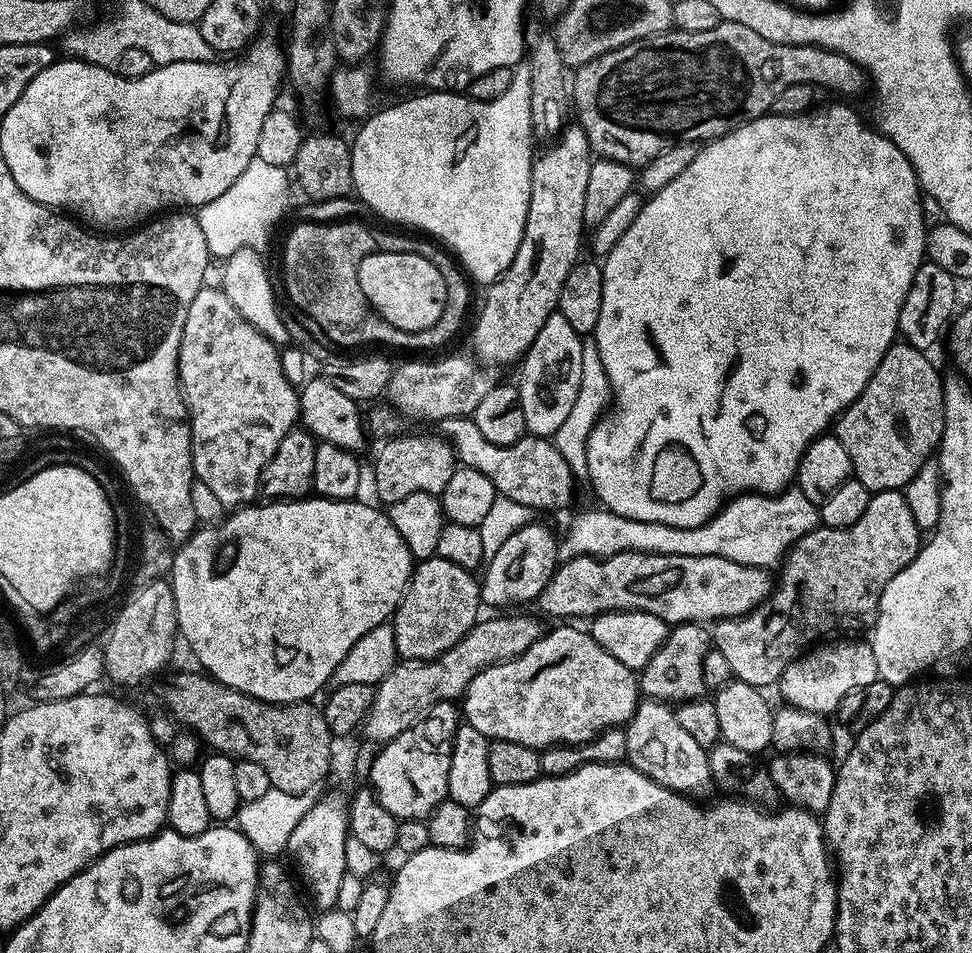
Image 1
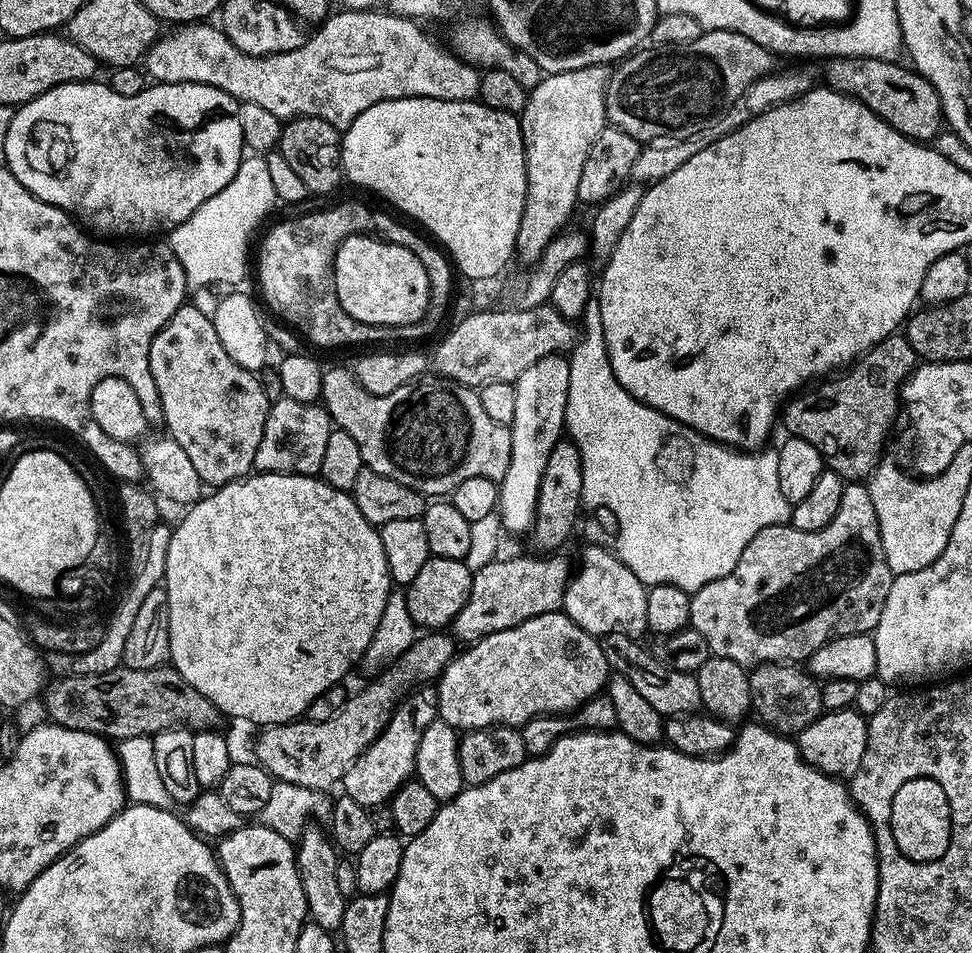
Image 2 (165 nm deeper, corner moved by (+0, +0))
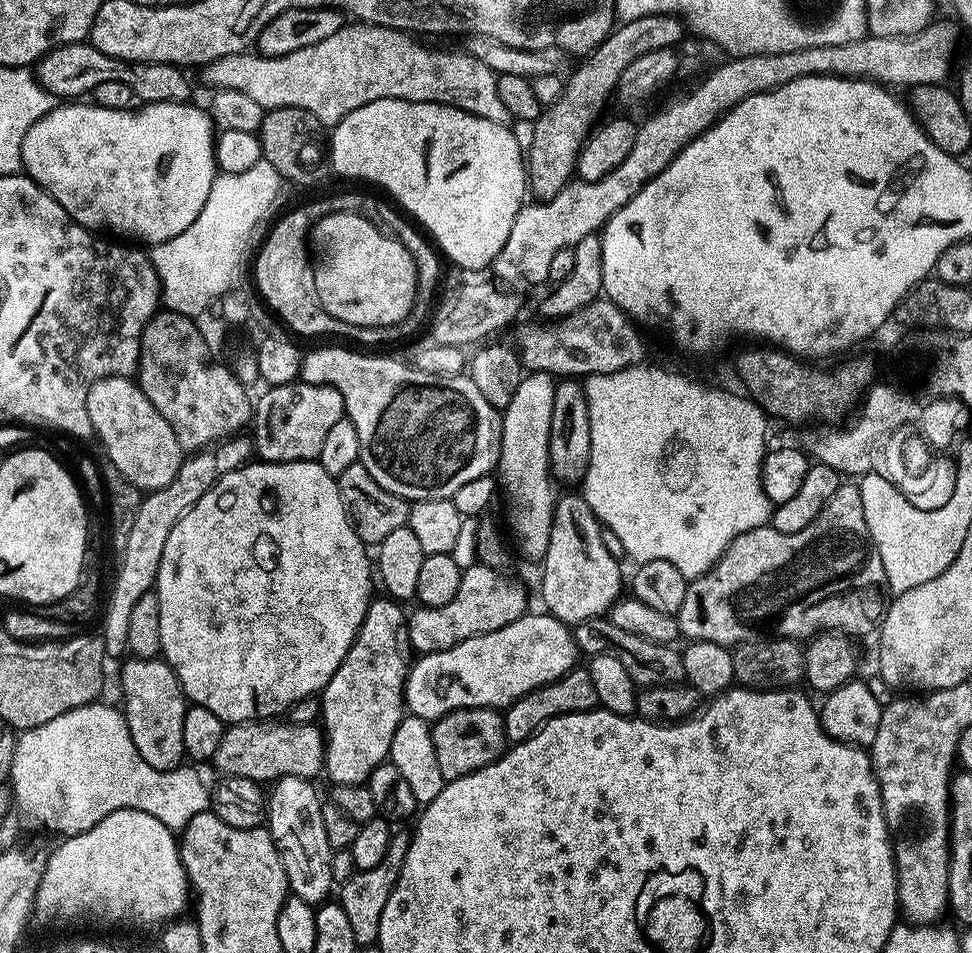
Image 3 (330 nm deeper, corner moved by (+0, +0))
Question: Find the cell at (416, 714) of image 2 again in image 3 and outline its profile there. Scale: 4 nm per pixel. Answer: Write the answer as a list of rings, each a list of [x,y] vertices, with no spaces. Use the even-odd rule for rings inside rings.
[[[392,598],[373,599],[372,603],[368,605],[366,618],[362,622],[360,632],[356,636],[356,640],[350,646],[350,650],[346,654],[346,658],[342,662],[342,666],[334,674],[334,678],[330,678],[330,682],[323,690],[322,699],[324,699],[324,708],[322,704],[322,716],[324,712],[324,724],[322,723],[322,730],[326,735],[326,753],[324,756],[324,767],[326,769],[326,776],[333,780],[333,785],[344,784],[358,784],[363,785],[373,770],[380,764],[385,763],[389,759],[390,753],[393,751],[392,743],[394,742],[394,734],[398,730],[398,726],[403,722],[406,715],[406,703],[404,697],[404,684],[408,681],[408,669],[414,663],[414,649],[411,642],[408,641],[408,616],[404,612],[405,605],[397,602]]]

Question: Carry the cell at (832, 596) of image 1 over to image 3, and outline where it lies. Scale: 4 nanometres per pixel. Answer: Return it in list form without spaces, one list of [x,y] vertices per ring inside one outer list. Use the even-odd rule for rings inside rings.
[[[842,482],[834,490],[834,498],[826,502],[822,514],[806,530],[798,530],[798,534],[782,534],[765,526],[734,538],[715,566],[689,583],[678,613],[681,633],[692,640],[709,640],[725,646],[771,636],[807,642],[817,632],[829,630],[875,633],[886,611],[886,599],[880,593],[880,587],[883,589],[886,584],[884,570],[866,524],[859,483],[850,483]]]

